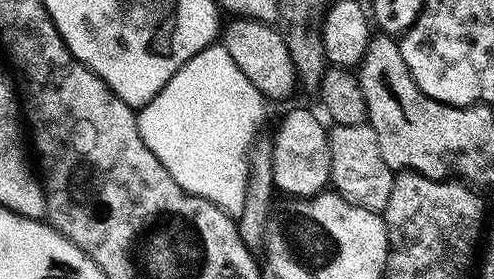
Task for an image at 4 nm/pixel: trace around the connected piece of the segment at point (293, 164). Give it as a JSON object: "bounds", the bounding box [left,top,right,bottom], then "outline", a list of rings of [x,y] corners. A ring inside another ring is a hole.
{"bounds":[271,108,331,198],"outline":[[[295,108],[284,114],[279,129],[273,135],[271,149],[275,186],[280,193],[288,192],[288,197],[310,198],[331,184],[329,132],[326,127],[323,129],[324,121],[320,120],[307,108]]]}

